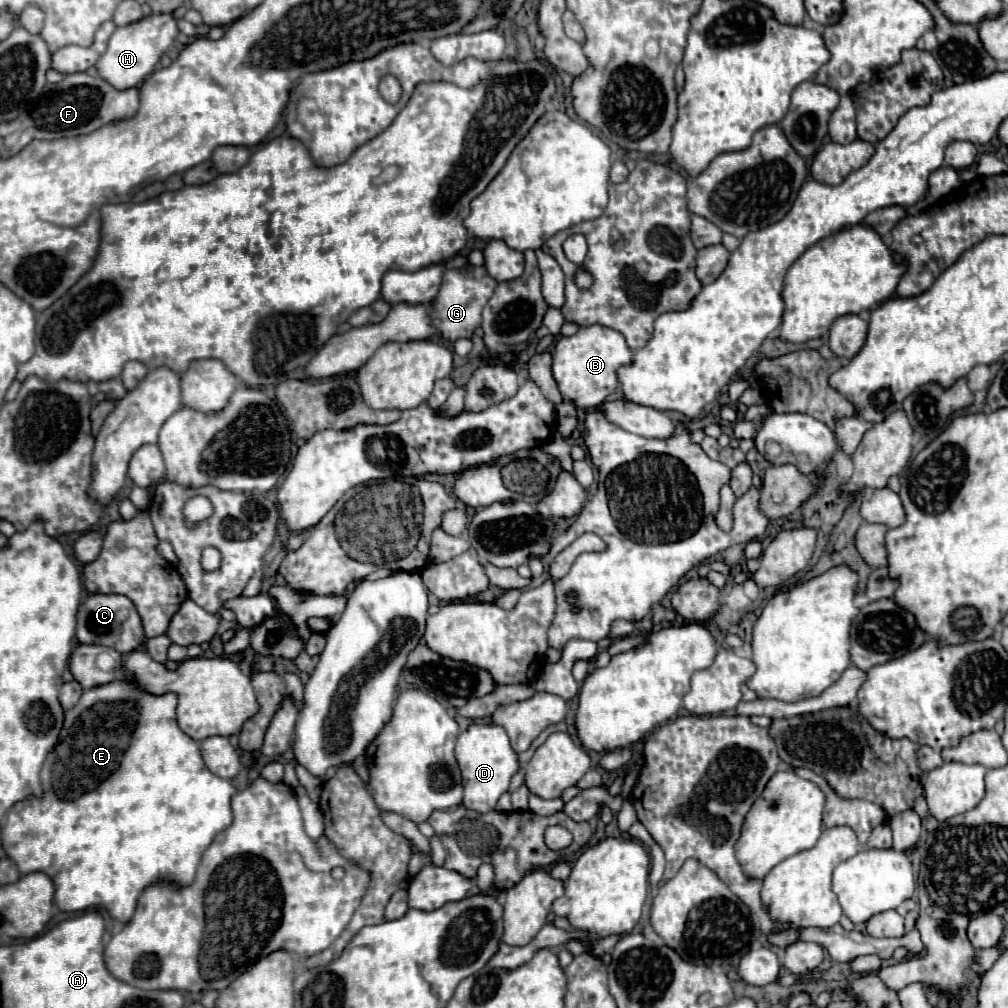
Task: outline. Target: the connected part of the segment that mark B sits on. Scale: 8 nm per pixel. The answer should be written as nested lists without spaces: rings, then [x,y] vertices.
[[[593,324],[579,328],[573,336],[559,338],[553,352],[553,376],[565,398],[573,400],[577,408],[597,408],[609,394],[619,388],[617,370],[631,364],[633,350],[627,346],[625,336],[613,328]]]

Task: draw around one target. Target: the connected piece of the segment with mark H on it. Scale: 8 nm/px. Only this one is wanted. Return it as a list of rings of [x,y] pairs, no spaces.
[[[173,12],[149,14],[135,24],[117,28],[109,40],[107,52],[97,62],[99,76],[103,80],[107,80],[113,88],[119,88],[119,90],[139,86],[155,70],[155,66],[159,64],[165,50],[175,42],[177,34],[179,34],[179,28],[177,28],[177,20],[175,20]]]

